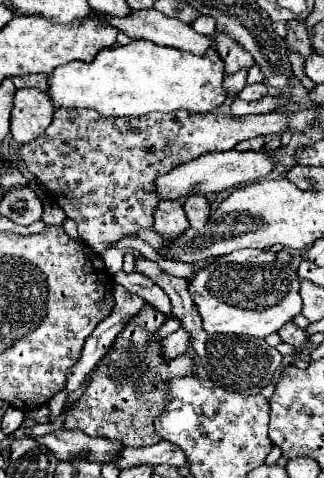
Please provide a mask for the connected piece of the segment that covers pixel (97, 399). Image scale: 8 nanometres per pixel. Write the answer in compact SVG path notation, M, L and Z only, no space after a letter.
M152 304L130 320L130 324L118 334L108 354L102 358L98 370L92 374L86 392L68 410L64 428L82 430L88 436L108 438L124 446L152 446L158 440L154 430L154 418L164 410L164 396L168 394L168 382L174 376L192 374L192 358L182 354L172 362L164 362L160 342L152 334L166 322L166 316L158 312Z

